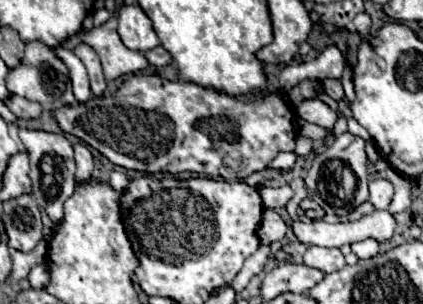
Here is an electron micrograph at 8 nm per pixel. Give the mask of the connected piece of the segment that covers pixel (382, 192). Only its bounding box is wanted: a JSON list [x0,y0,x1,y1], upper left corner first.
[369,178,393,210]

